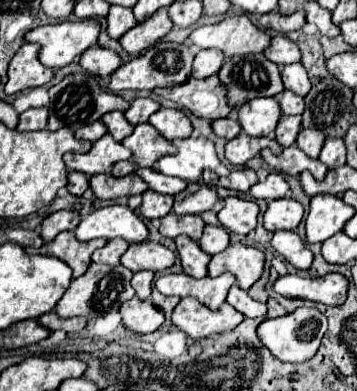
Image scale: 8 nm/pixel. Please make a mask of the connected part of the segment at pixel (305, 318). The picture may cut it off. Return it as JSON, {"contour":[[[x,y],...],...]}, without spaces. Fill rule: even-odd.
{"contour":[[[298,308],[292,314],[264,320],[258,326],[258,336],[260,336],[262,344],[278,360],[282,360],[282,362],[306,362],[318,352],[320,340],[326,334],[326,328],[328,328],[328,322],[326,322],[326,316],[322,312],[318,312],[316,308]]]}

